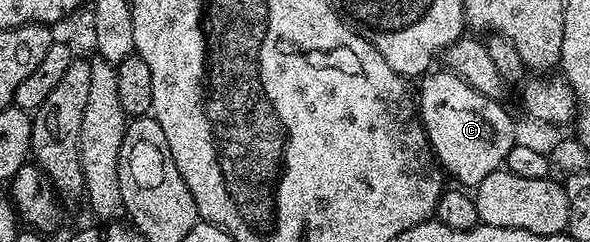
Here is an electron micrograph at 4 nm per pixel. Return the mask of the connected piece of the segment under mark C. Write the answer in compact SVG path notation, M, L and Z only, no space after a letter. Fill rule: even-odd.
M434 70L421 77L422 89L416 92L418 115L443 173L455 176L459 185L476 186L505 165L508 150L516 142L514 124L502 100L480 94L480 90L461 80L455 72L441 71Z

